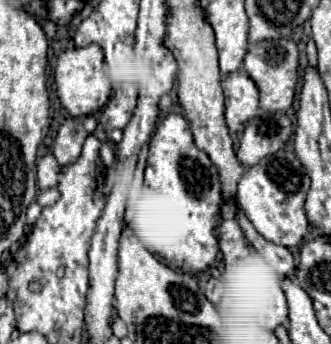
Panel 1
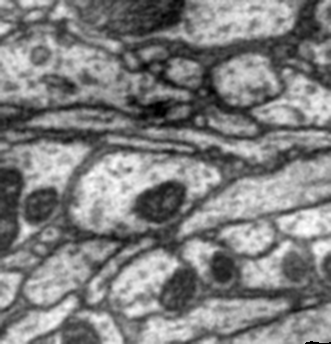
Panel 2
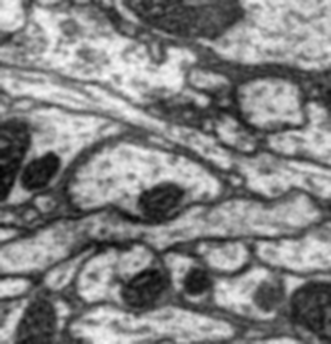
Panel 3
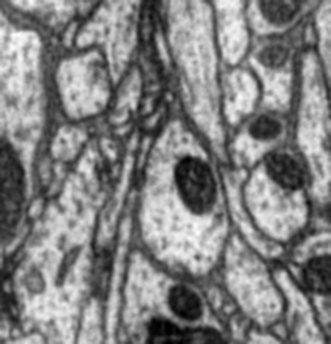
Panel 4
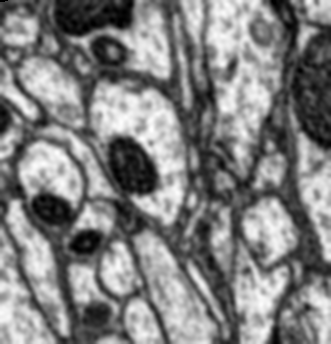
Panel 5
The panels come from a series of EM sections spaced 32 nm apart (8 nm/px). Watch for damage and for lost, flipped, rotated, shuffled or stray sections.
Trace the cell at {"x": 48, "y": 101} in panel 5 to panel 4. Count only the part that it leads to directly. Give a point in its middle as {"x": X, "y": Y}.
{"x": 246, "y": 278}

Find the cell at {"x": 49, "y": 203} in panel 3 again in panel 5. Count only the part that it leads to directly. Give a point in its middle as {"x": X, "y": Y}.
{"x": 82, "y": 66}

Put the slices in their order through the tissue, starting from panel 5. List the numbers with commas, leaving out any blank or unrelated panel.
5, 4, 2, 1, 3

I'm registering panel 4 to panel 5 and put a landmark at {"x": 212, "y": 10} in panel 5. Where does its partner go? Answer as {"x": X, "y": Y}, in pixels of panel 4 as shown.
{"x": 74, "y": 314}

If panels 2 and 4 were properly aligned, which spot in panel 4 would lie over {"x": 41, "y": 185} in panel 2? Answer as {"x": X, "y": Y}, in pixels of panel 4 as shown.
{"x": 165, "y": 297}

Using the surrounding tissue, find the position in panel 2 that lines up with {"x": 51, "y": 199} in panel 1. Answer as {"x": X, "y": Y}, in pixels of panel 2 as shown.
{"x": 126, "y": 61}

